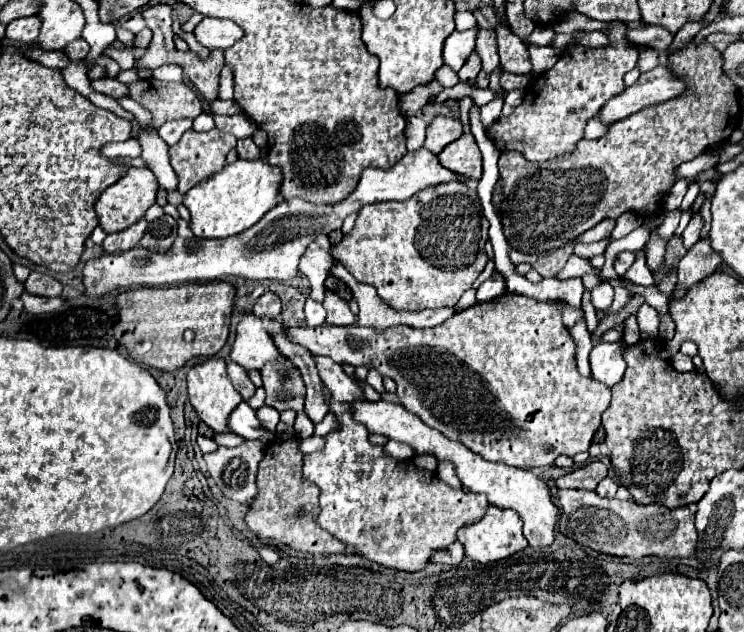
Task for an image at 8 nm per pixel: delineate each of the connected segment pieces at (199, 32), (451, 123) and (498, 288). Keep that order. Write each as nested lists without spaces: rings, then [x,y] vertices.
[[[205,16],[201,24],[195,26],[195,38],[207,46],[209,50],[227,50],[237,40],[243,38],[243,28],[237,26],[233,20],[219,20]]]
[[[437,116],[431,126],[427,126],[427,138],[425,148],[433,154],[439,154],[449,142],[457,140],[463,134],[463,124],[457,118],[449,116]]]
[[[493,274],[487,282],[483,282],[477,288],[477,302],[493,300],[493,298],[497,298],[503,292],[505,292],[505,280],[503,280],[503,276],[501,274]]]

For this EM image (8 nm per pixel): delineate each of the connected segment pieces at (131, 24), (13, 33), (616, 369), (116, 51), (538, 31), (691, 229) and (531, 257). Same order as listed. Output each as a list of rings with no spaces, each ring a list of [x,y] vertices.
[[[137,13],[123,23],[120,23],[120,27],[127,29],[134,34],[137,34],[137,32],[140,32],[143,28],[146,27],[146,22],[143,17],[139,13]]]
[[[27,16],[27,18],[19,18],[13,20],[7,26],[7,38],[9,40],[23,40],[23,42],[31,42],[39,36],[39,26],[41,26],[41,18],[35,16]]]
[[[599,342],[593,350],[591,350],[591,370],[593,370],[593,378],[607,384],[609,388],[615,386],[623,374],[625,374],[625,360],[623,360],[623,344],[615,342]]]
[[[107,46],[107,48],[103,50],[103,54],[109,56],[111,60],[115,60],[115,62],[121,66],[121,70],[131,70],[131,68],[133,68],[133,60],[135,60],[135,56],[133,56],[133,52],[131,52],[129,46],[123,46],[123,48]]]
[[[537,26],[537,28],[533,30],[533,34],[529,36],[529,42],[531,42],[533,46],[551,46],[553,40],[555,40],[555,32],[553,32],[551,26],[545,26],[545,28]]]
[[[695,214],[689,222],[689,226],[683,230],[683,246],[689,250],[697,240],[699,240],[699,232],[701,232],[701,226],[703,226],[703,220],[699,214]]]
[[[511,250],[509,253],[509,257],[514,265],[518,265],[520,263],[535,263],[540,255],[537,254],[523,254],[517,250]]]

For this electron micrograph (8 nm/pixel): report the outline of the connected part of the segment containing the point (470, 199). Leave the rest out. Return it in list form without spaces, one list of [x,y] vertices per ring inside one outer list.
[[[451,180],[433,188],[425,188],[423,192],[411,196],[411,200],[377,202],[363,206],[353,230],[345,234],[339,244],[331,246],[331,256],[341,262],[357,282],[375,286],[379,298],[393,310],[443,308],[455,306],[461,294],[469,290],[475,278],[483,272],[487,264],[487,230],[489,222],[477,198],[475,184],[469,186],[465,182]]]

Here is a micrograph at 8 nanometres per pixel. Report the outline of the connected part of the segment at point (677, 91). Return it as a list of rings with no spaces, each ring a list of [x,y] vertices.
[[[657,66],[645,74],[641,74],[641,78],[623,90],[623,94],[611,98],[599,112],[603,122],[617,122],[623,120],[647,106],[655,106],[655,104],[663,104],[667,100],[673,100],[681,94],[687,92],[687,82],[683,78],[679,78],[675,72],[671,72],[669,66]]]

